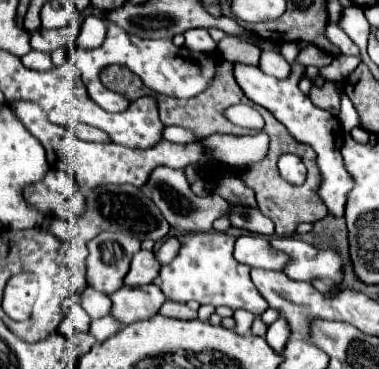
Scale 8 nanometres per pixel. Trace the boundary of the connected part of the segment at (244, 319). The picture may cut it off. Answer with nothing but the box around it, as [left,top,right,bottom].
[234,310,256,334]

